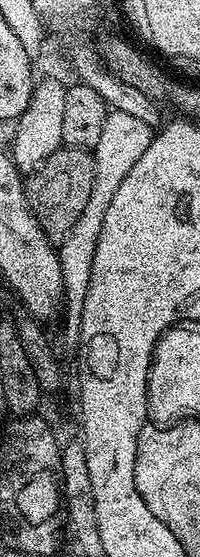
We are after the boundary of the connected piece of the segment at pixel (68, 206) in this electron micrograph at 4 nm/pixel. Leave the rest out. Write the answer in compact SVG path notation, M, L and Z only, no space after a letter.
M61 146L25 177L26 197L30 209L38 215L40 226L51 244L58 246L66 239L68 232L83 213L84 206L91 197L93 170L93 151Z

